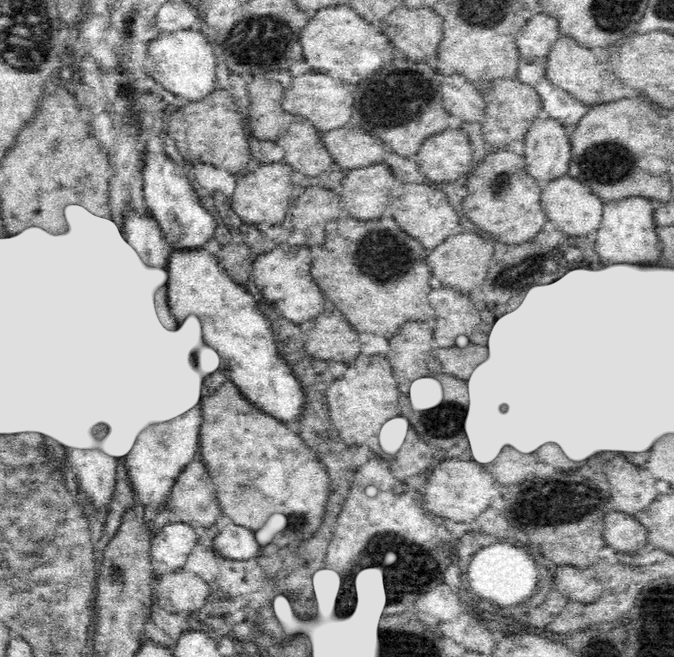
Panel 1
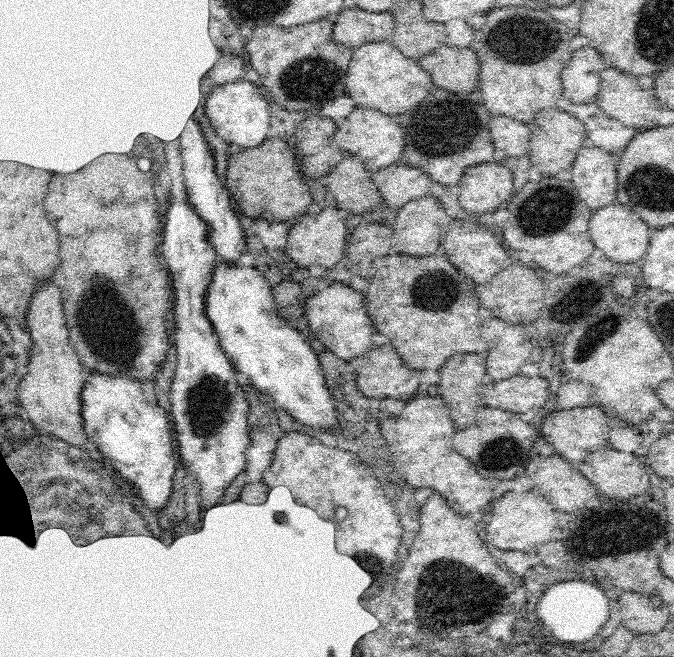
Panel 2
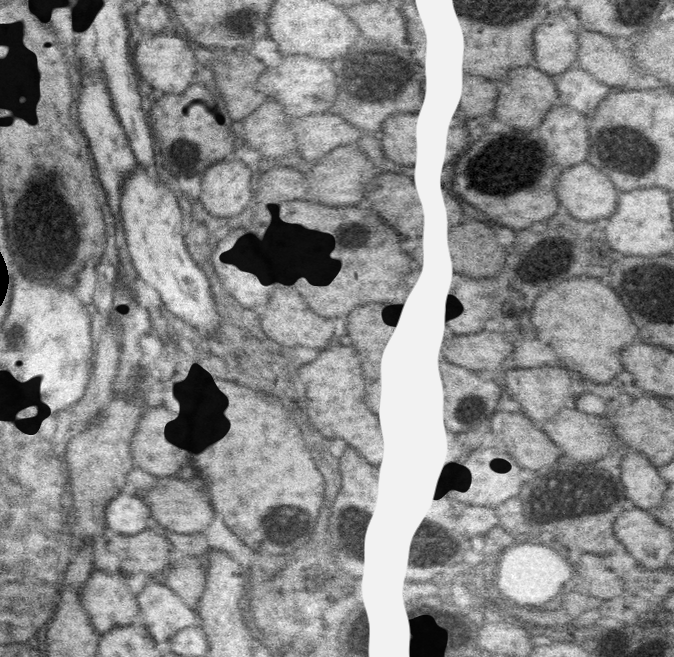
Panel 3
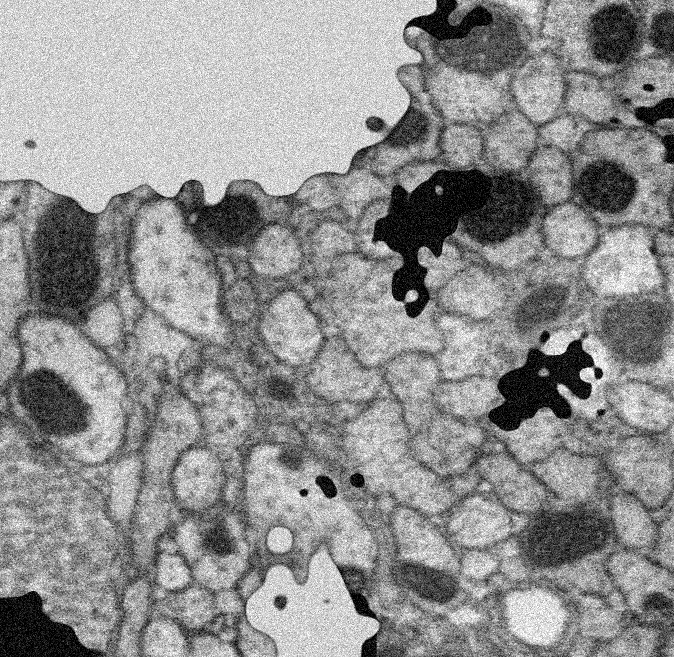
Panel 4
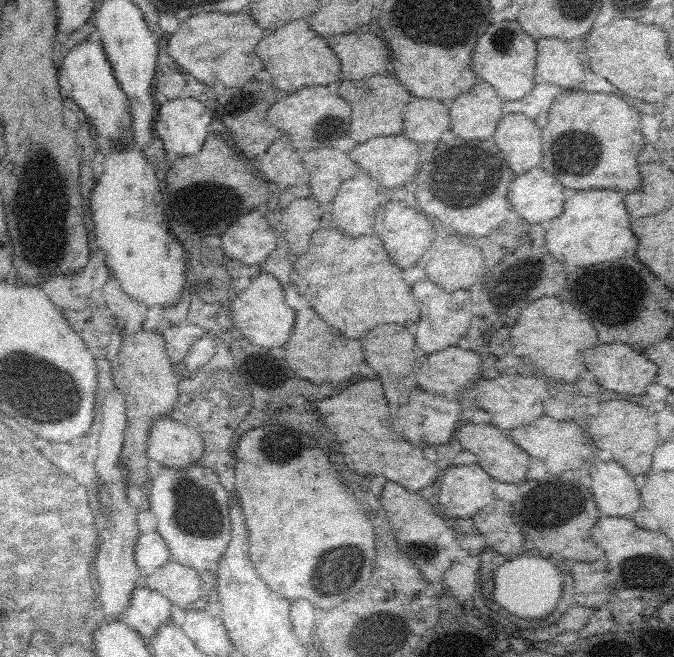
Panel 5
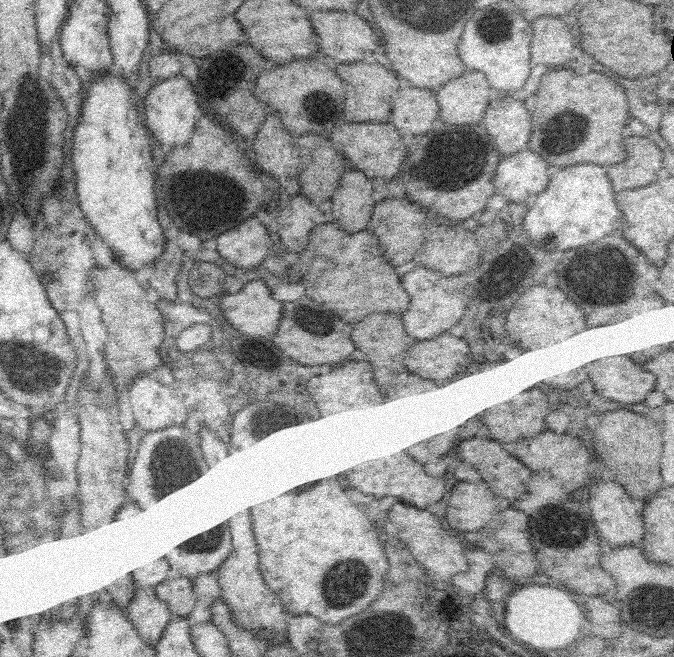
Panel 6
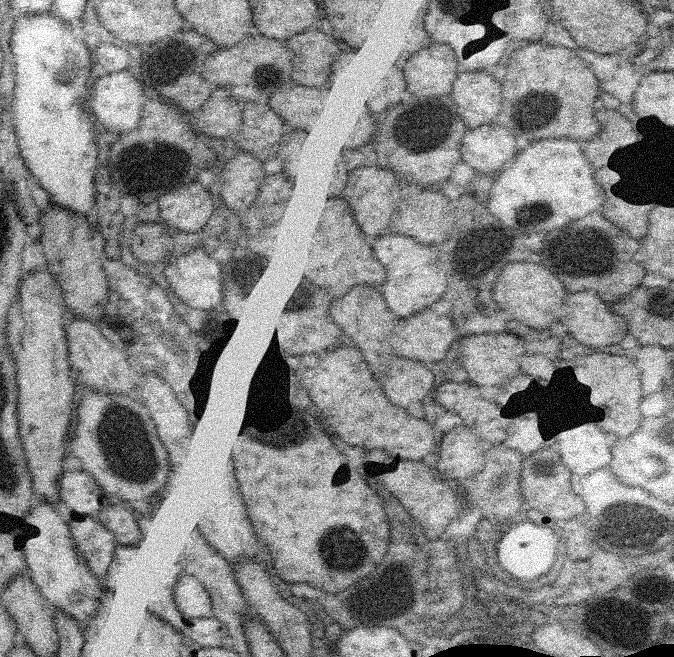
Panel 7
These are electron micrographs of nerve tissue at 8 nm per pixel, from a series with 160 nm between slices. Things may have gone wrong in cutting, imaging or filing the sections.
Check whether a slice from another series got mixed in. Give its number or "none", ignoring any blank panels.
none

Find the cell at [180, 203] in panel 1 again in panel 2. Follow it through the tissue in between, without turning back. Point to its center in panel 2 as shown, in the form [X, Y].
[212, 203]

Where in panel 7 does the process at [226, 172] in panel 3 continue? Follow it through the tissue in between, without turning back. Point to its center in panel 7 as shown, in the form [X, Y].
[189, 208]

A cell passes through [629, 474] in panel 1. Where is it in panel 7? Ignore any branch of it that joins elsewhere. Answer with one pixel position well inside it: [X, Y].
[582, 444]

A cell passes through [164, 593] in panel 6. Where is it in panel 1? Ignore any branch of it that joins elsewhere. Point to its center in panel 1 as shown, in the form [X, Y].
[180, 592]

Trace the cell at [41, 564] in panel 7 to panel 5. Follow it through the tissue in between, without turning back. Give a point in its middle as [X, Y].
[126, 656]

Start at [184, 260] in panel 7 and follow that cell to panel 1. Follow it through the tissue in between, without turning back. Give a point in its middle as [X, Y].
[284, 275]

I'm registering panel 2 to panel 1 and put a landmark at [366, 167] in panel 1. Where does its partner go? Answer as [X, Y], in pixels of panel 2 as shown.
[418, 200]

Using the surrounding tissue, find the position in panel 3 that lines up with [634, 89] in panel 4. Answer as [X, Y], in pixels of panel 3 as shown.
[650, 52]

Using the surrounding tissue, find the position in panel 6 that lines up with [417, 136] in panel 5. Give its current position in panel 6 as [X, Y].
[412, 123]

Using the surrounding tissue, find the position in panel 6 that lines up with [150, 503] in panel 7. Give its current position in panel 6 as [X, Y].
[201, 566]

